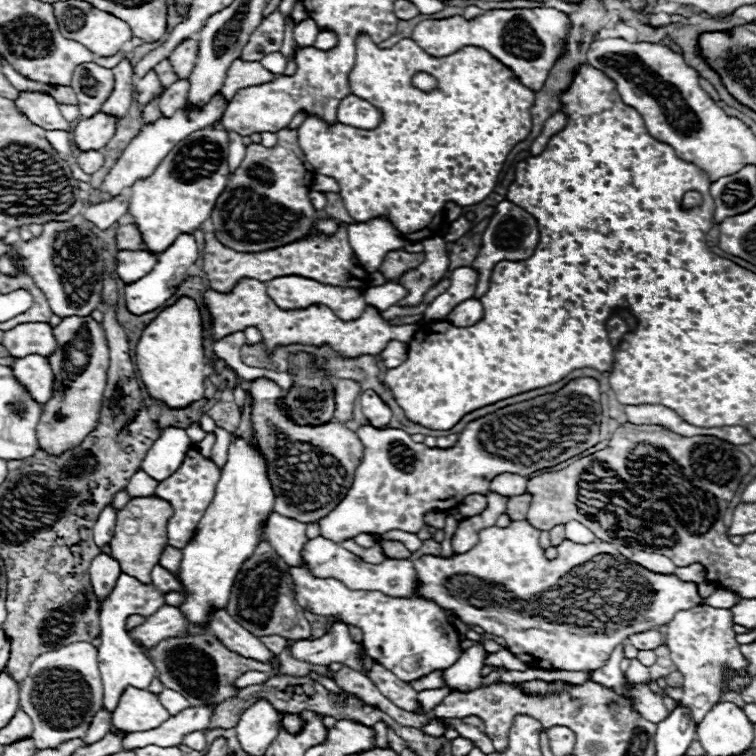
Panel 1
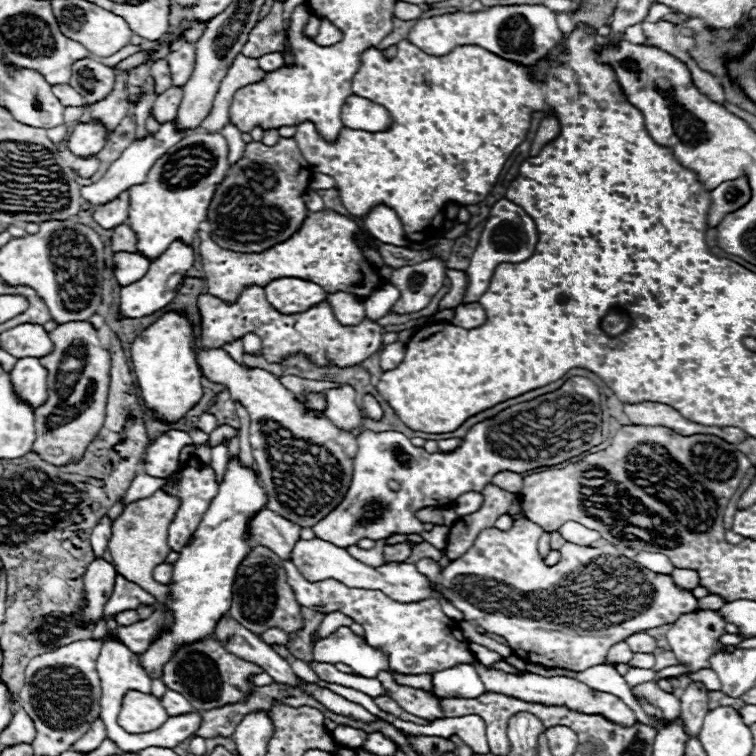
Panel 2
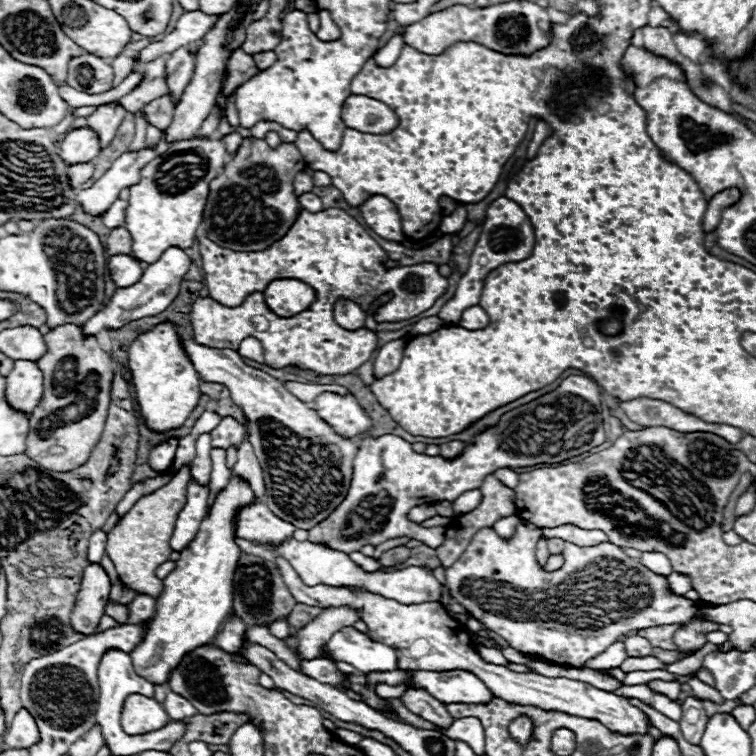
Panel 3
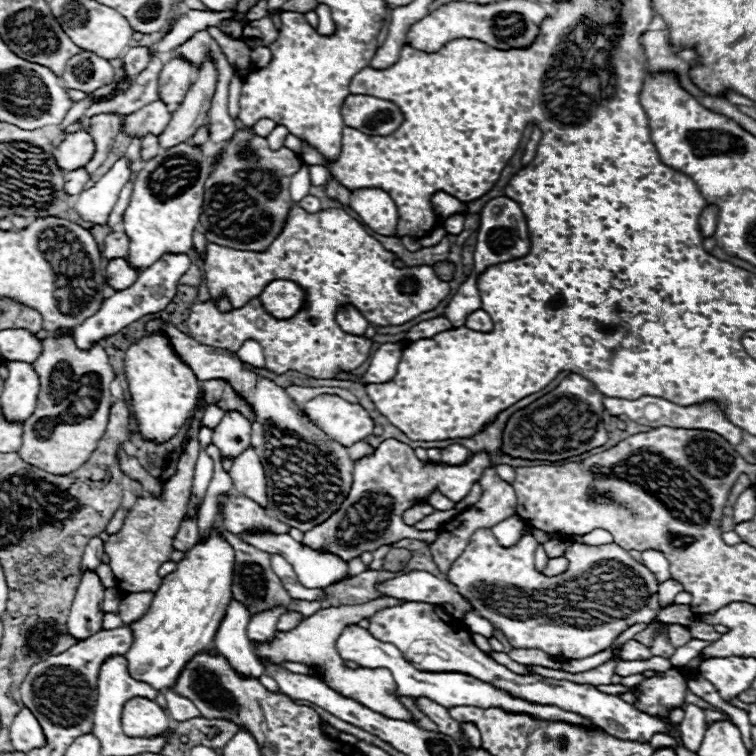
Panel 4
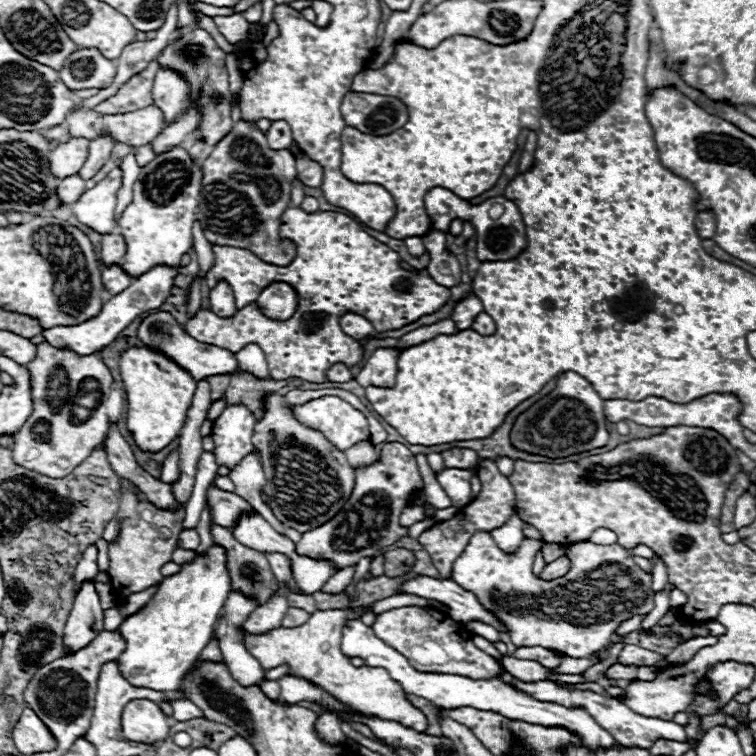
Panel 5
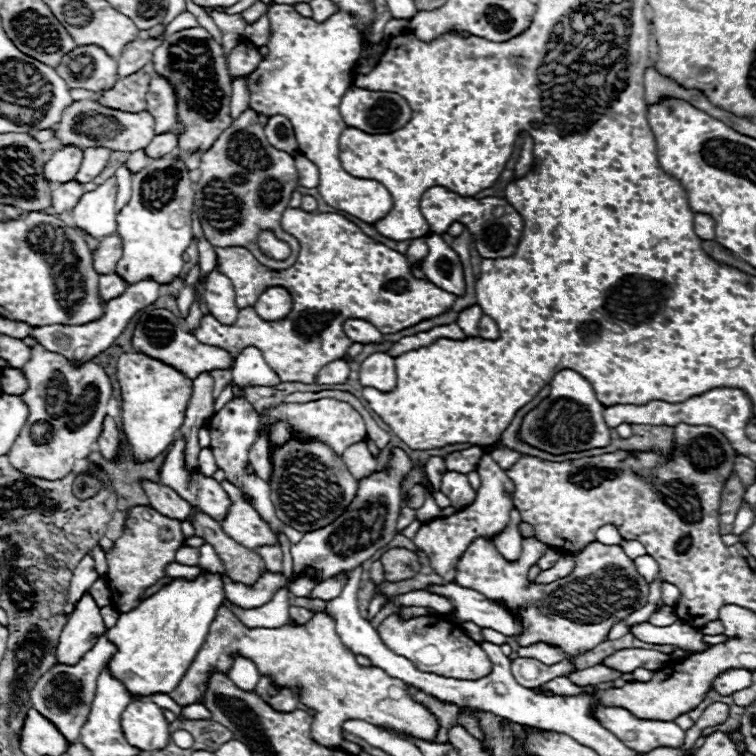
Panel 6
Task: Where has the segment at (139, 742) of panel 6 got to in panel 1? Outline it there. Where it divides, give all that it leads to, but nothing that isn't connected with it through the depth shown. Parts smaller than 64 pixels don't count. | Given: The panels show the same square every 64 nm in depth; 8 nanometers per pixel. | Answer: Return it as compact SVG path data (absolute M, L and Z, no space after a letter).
M128 686L122 692L120 702L112 712L112 724L118 730L126 730L126 732L152 730L152 728L158 728L168 718L170 714L160 704L156 694L134 686Z

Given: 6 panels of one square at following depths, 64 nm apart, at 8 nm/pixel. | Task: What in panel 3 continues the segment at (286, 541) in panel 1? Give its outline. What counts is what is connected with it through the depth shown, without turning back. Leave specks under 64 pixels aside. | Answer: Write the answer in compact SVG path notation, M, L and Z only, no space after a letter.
M262 502L252 504L244 508L238 516L238 538L246 538L256 544L270 544L276 546L276 542L284 542L284 538L294 536L296 526L290 522L284 522L282 518L276 518Z

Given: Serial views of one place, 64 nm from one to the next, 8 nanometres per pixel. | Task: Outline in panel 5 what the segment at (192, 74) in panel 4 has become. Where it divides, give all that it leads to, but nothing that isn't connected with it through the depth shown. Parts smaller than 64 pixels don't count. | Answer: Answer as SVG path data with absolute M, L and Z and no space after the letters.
M158 70L154 78L154 104L162 108L166 124L176 120L184 106L186 106L186 94L190 92L190 84L174 70Z

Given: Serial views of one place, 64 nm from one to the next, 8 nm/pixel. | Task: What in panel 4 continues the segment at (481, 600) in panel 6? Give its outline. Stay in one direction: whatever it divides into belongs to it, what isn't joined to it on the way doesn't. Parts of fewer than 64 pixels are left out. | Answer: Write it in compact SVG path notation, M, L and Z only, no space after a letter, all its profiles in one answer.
M410 570L394 576L392 580L376 584L376 590L390 598L400 598L404 602L428 602L428 604L444 604L450 602L456 606L454 618L464 618L466 610L472 610L470 602L464 600L458 590L444 578L438 578L424 570Z

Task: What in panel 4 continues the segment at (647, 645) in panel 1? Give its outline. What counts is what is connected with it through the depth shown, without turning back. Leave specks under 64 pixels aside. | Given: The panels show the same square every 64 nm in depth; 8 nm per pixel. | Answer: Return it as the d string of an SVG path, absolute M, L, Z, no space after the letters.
M628 640L622 646L622 660L648 660L648 658L652 658L650 648L640 644L638 640Z

